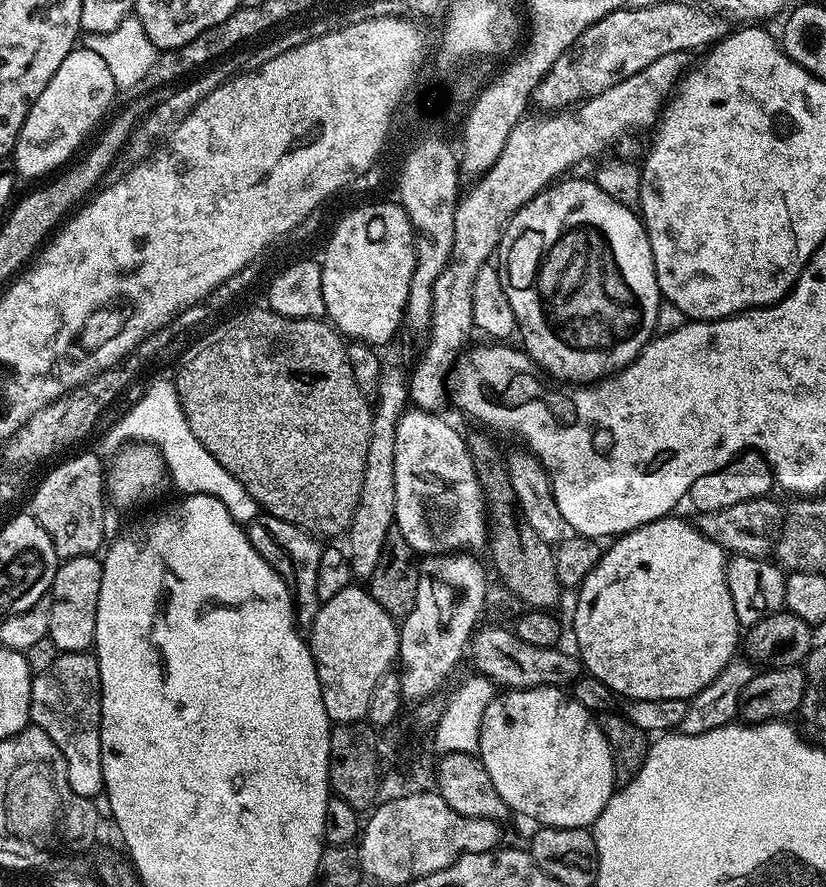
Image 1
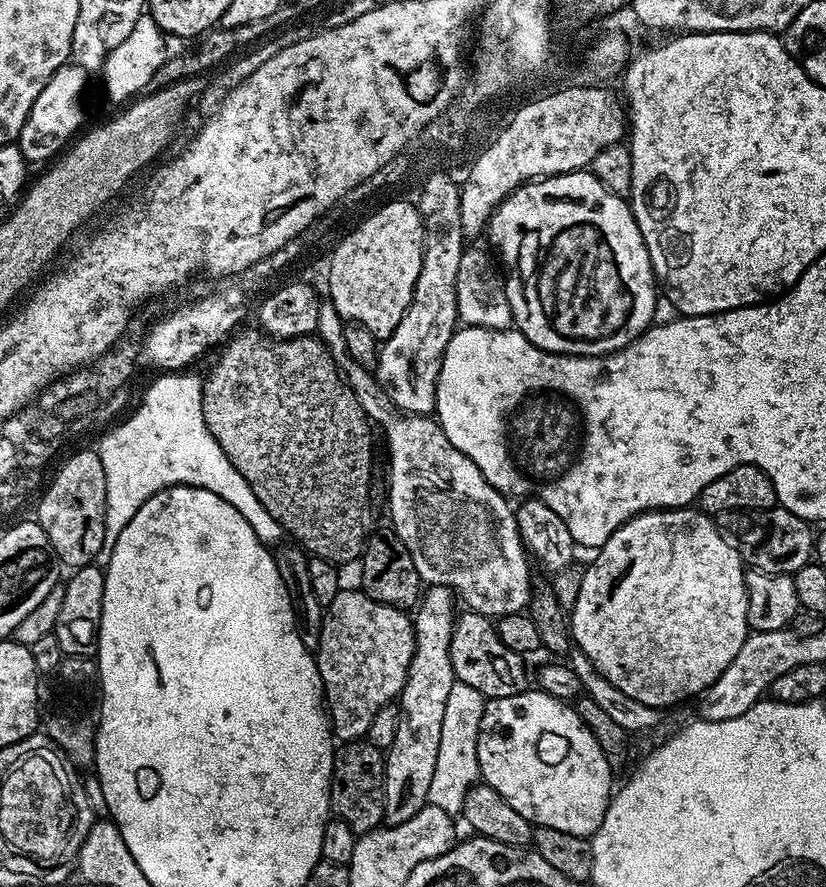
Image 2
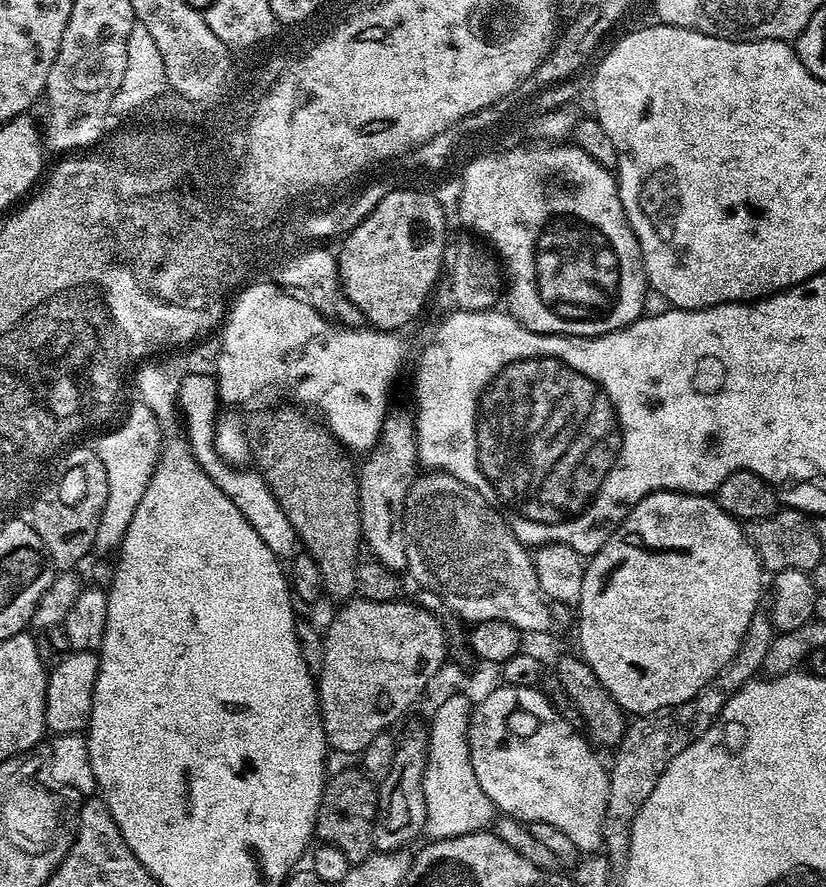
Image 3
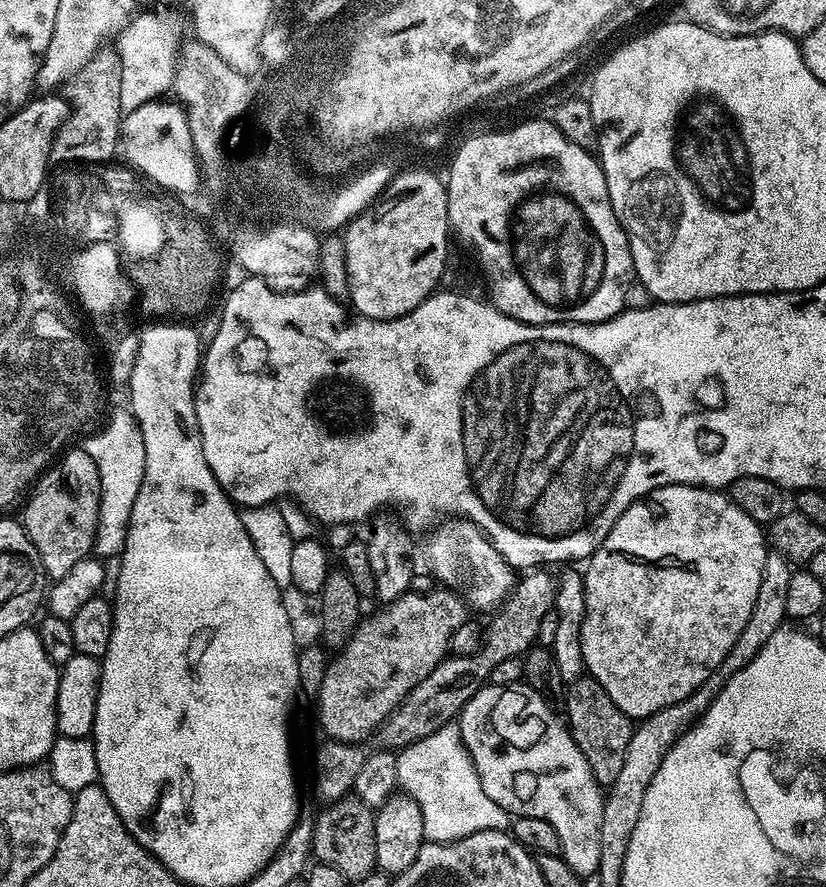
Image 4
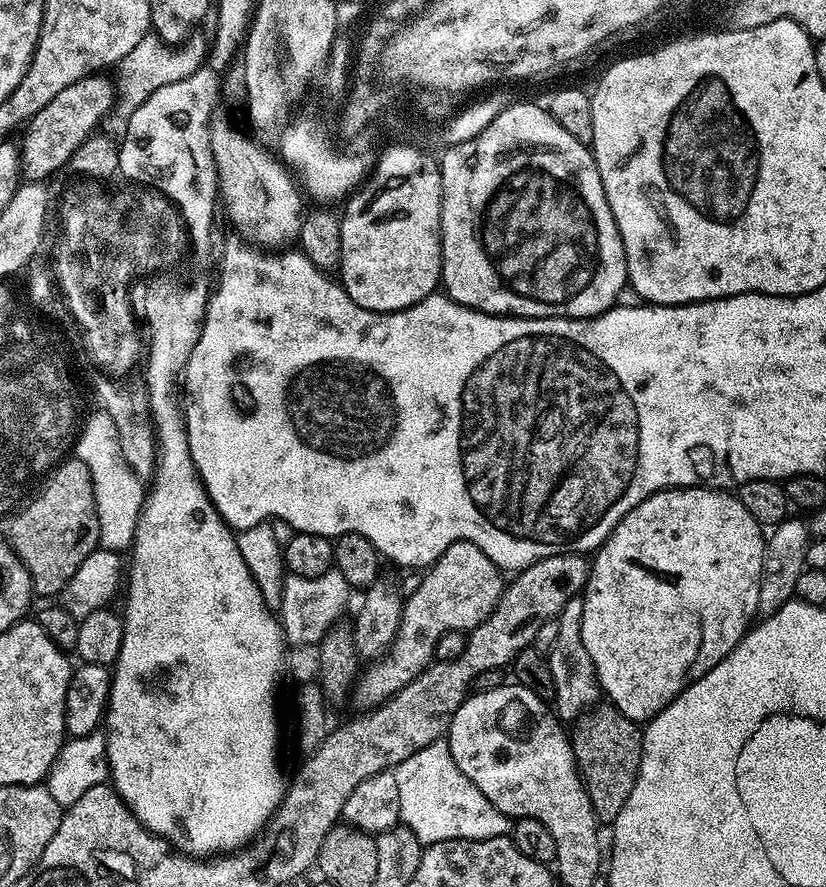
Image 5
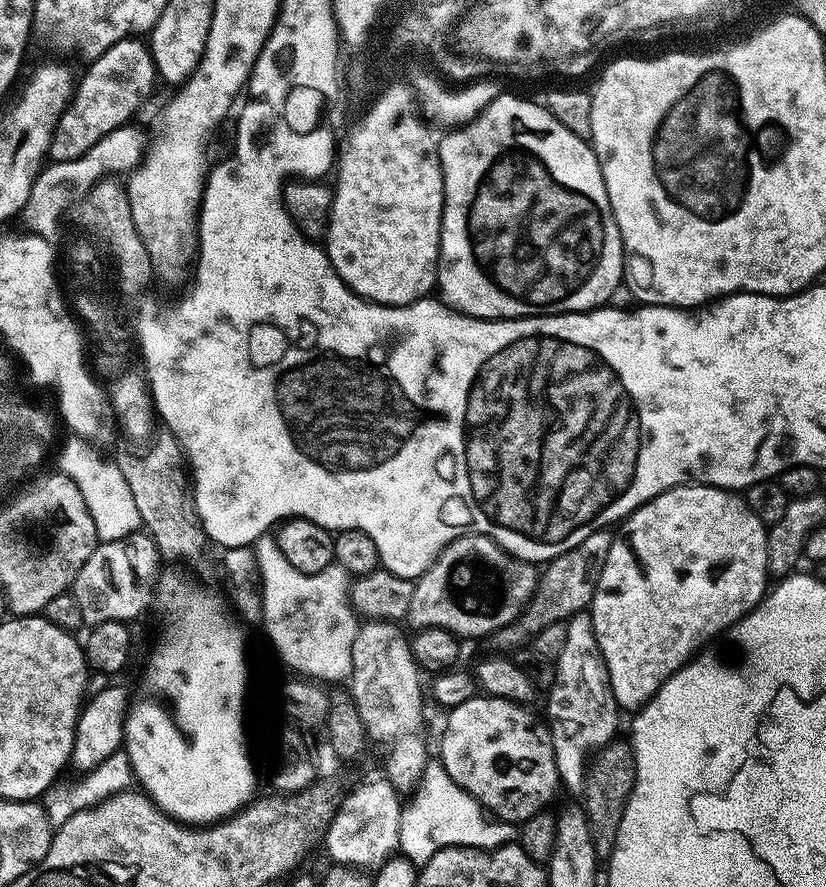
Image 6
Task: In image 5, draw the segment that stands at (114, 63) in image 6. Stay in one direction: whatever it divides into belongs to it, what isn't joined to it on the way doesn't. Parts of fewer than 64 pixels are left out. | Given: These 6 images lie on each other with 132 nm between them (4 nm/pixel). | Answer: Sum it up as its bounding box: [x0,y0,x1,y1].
[18,74,114,182]

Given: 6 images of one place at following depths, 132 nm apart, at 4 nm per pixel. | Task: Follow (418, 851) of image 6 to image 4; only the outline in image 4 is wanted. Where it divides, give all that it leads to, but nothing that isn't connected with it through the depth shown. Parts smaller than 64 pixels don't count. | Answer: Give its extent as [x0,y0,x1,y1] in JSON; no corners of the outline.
[396,723,509,841]

